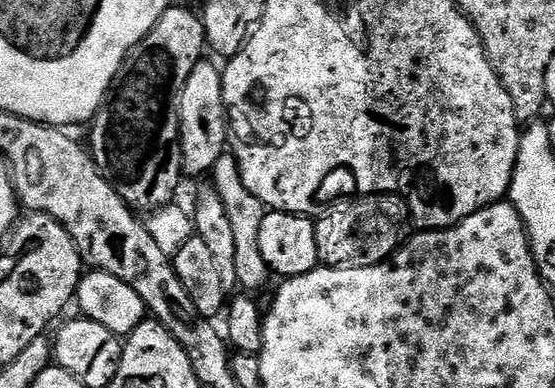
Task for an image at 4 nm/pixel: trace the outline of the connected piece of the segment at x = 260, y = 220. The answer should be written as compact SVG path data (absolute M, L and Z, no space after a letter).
M233 153L221 155L210 172L209 178L224 203L224 213L228 213L228 222L232 225L232 234L236 244L236 284L243 292L258 293L258 290L272 279L269 265L260 253L260 225L264 225L264 217L268 208L262 204L260 197L256 197L244 185L244 177L240 177L240 167Z

